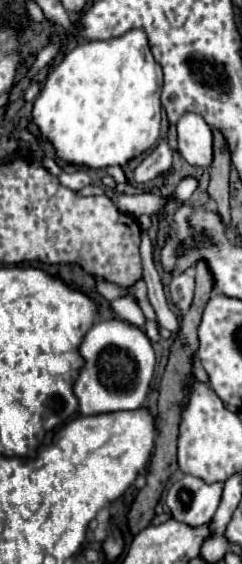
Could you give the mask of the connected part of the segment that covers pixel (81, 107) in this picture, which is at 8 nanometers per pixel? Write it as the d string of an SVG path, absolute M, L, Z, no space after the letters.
M131 28L119 38L81 42L73 46L61 64L47 76L41 96L33 106L33 122L51 140L57 154L71 164L89 168L123 166L131 158L149 150L159 138L161 126L161 88L163 70L151 54L143 28Z

